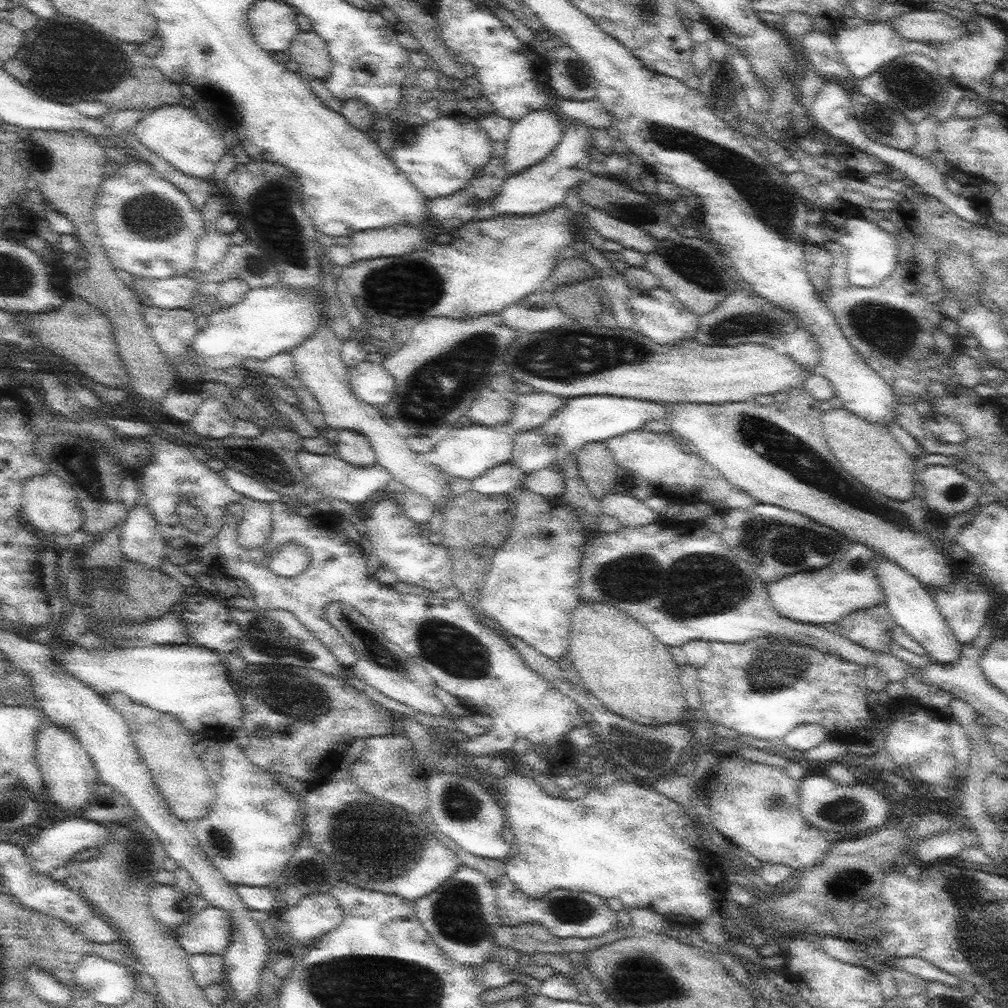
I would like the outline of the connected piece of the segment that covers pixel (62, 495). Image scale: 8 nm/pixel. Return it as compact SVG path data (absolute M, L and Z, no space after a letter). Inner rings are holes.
M53 472L33 476L29 482L23 484L21 492L23 492L21 508L27 516L25 520L29 520L29 522L25 522L25 524L29 524L27 528L45 532L49 536L71 536L71 532L83 528L83 510L79 506L79 500L73 492L73 486L69 482L65 482L61 476L57 476Z

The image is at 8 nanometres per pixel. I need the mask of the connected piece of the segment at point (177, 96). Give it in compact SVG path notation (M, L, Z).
M57 14L51 20L37 18L37 24L25 32L21 50L13 60L1 66L15 80L35 90L39 96L75 104L75 102L103 102L111 110L143 110L147 116L151 110L165 104L177 104L181 100L181 86L163 76L153 58L117 38L105 34Z

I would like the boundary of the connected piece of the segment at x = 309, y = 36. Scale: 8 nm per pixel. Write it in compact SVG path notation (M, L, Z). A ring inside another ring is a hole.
M313 30L299 32L287 52L291 60L299 64L299 70L297 70L299 74L305 74L317 80L325 80L329 76L333 66L331 54L327 50L325 40Z

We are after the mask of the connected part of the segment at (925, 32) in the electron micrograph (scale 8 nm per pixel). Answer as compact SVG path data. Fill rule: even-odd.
M915 8L907 14L887 20L887 24L903 38L925 44L943 44L947 40L959 40L967 32L965 22L943 12L933 12L929 8Z

